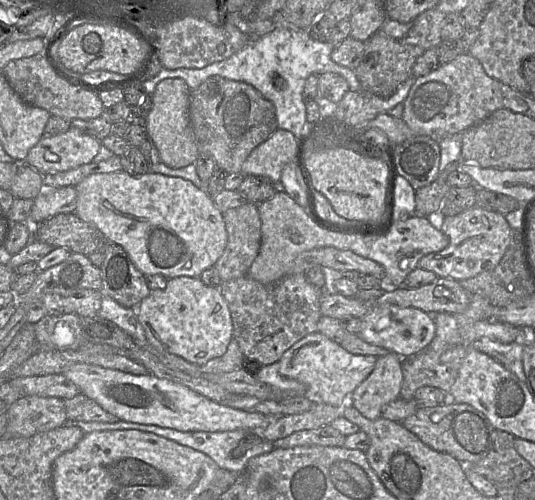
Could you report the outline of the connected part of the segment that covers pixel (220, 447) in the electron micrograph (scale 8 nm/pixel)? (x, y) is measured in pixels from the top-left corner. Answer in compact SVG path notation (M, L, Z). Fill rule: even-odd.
M118 420L116 423L105 423L105 422L85 422L85 421L69 421L66 424L75 425L82 429L84 433L90 433L93 431L103 430L120 430L120 429L136 429L145 432L152 432L169 440L173 440L181 445L188 446L192 449L200 451L210 458L212 458L221 468L227 469L233 473L240 474L245 473L249 460L253 457L269 453L276 449L273 446L273 442L264 441L249 449L242 456L242 439L253 430L237 429L232 431L179 431L172 428L160 427L151 424L140 424L128 421ZM71 422L71 423L70 423Z

